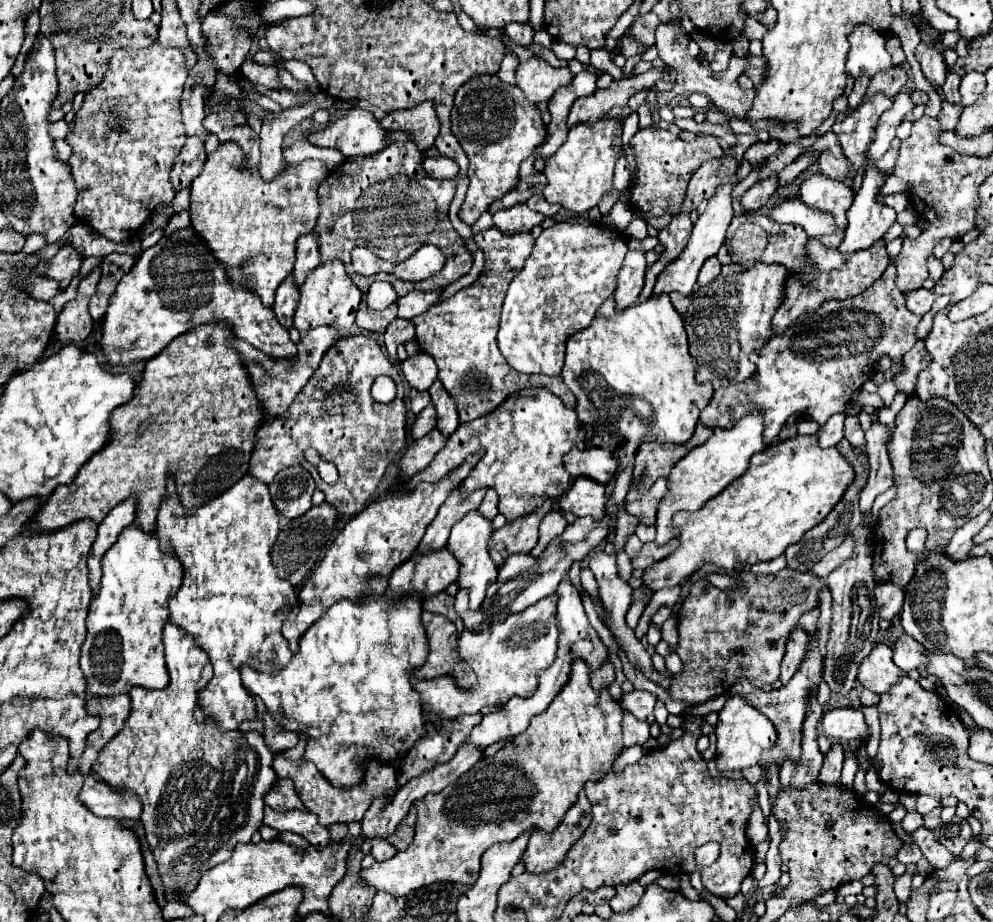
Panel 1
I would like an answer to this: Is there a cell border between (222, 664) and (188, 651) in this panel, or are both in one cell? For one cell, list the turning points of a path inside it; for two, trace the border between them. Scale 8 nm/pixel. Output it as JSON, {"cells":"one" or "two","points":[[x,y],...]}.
{"cells":"two","points":[[170,619],[194,636],[197,644],[208,654],[209,660],[213,665],[213,677],[201,690],[196,713]]}

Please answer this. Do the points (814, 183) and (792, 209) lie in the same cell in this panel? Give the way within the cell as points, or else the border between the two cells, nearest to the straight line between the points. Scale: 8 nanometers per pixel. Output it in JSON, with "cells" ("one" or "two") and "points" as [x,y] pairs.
{"cells":"two","points":[[800,199],[805,204],[815,205],[815,208],[834,213],[838,225],[845,230]]}

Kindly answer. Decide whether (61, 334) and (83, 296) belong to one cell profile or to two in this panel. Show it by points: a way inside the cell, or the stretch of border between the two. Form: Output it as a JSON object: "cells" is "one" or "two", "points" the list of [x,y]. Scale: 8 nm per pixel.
{"cells":"one","points":[[62,329]]}

